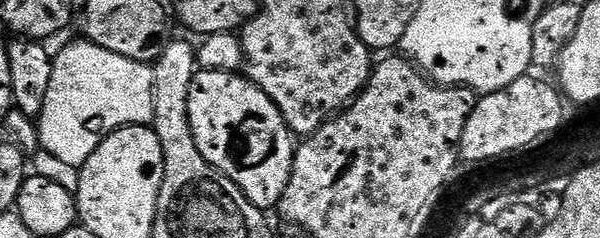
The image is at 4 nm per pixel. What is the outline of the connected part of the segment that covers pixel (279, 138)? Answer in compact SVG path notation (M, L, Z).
M201 69L191 83L187 111L191 119L191 131L203 159L207 159L207 163L236 183L252 205L262 211L276 210L281 204L283 191L287 191L289 186L295 152L294 134L290 133L279 107L275 107L269 96L244 75Z

